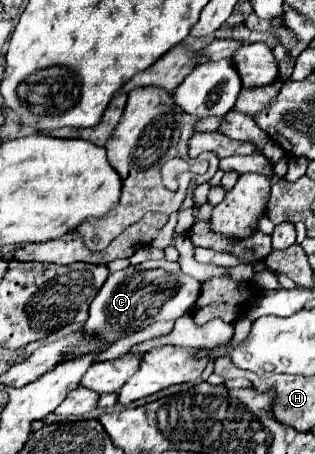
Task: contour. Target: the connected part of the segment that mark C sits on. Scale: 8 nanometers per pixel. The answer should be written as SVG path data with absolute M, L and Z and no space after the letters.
M161 259L161 261L145 261L141 265L129 265L123 271L111 273L99 295L95 295L89 317L83 323L83 333L87 337L99 339L103 349L117 343L123 337L129 337L157 321L177 321L181 315L189 313L197 295L201 291L201 283L193 277L185 275L179 263Z

